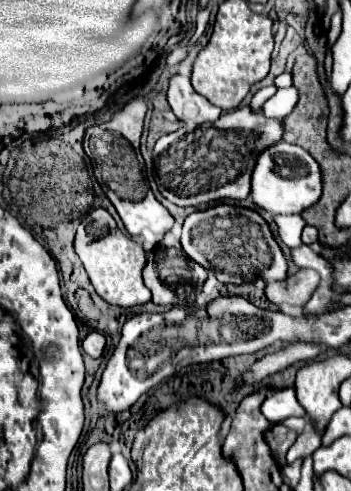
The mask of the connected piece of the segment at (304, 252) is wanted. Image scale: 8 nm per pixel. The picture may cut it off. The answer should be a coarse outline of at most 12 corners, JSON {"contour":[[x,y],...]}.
{"contour":[[309,246],[293,248],[299,268],[313,268],[321,284],[333,286],[333,266]]}

